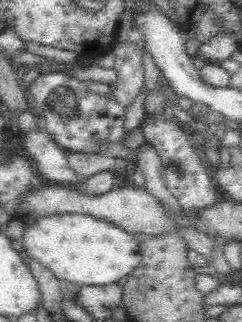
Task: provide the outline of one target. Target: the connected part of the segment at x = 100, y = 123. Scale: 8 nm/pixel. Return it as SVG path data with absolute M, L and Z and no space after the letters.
M51 72L45 77L36 79L27 90L27 97L34 101L39 114L41 115L41 126L50 134L50 137L57 143L60 149L73 153L92 153L102 155L104 148L101 142L122 142L128 134L123 127L125 120L125 107L115 99L113 90L107 94L94 94L88 90L85 82L77 78L71 78L66 73Z

